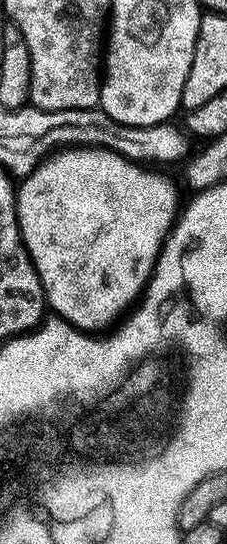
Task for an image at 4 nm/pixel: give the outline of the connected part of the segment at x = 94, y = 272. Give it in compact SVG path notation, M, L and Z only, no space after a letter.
M66 148L47 158L17 187L18 223L42 281L46 305L69 326L83 332L109 331L145 295L158 257L180 217L173 180L156 171L111 150Z

